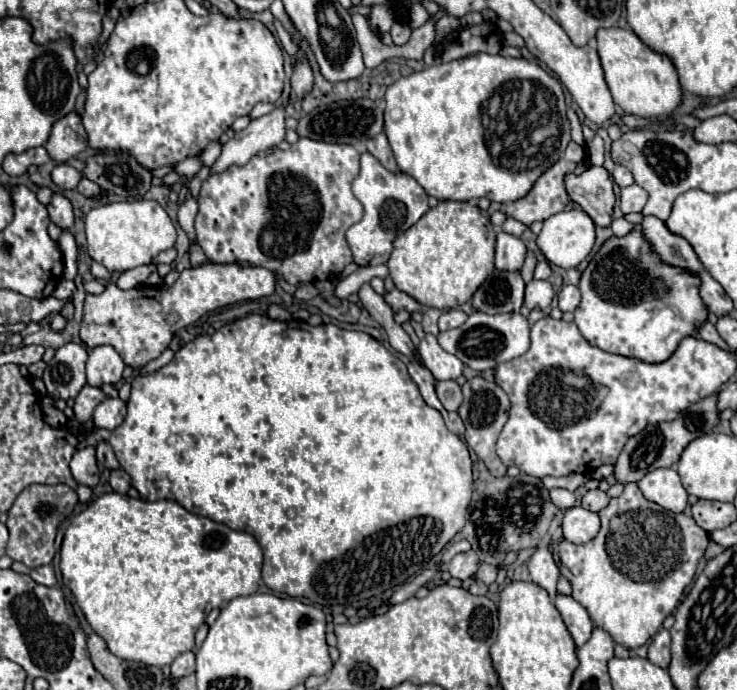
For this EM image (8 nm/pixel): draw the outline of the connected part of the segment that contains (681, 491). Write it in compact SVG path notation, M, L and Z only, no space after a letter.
M659 468L645 474L639 482L643 496L671 512L683 512L687 506L687 492L675 468Z

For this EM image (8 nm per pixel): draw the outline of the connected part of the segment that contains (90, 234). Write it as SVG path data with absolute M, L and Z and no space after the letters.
M155 200L113 202L97 206L85 216L85 232L89 256L103 264L109 272L125 272L135 266L149 264L159 252L173 248L177 238L171 218Z

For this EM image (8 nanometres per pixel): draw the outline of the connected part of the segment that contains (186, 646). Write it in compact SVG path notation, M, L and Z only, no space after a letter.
M109 492L109 494L99 496L81 514L71 518L71 522L65 530L65 538L63 538L59 554L59 568L61 568L61 574L63 574L63 584L73 592L75 602L79 604L79 608L83 608L83 614L87 618L89 626L107 642L109 650L117 658L135 660L135 662L143 662L143 664L149 664L149 666L169 666L179 654L189 652L195 646L197 628L205 622L205 616L213 608L221 608L231 598L247 596L247 594L257 592L259 580L261 580L261 564L263 564L263 552L261 552L257 540L247 532L237 532L237 530L231 530L225 524L217 524L209 518L195 516L195 514L187 512L181 504L177 504L173 500L147 502L147 500L141 500L141 498L129 498L127 494L117 494L117 492Z

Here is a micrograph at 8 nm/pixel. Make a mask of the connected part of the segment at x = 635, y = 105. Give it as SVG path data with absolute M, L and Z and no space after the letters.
M601 28L597 30L597 52L605 70L605 80L613 102L633 116L665 118L671 116L683 102L679 74L669 56L651 50L639 40L631 28Z

